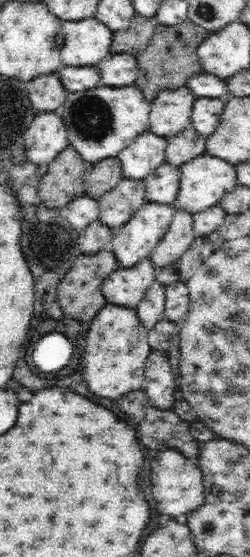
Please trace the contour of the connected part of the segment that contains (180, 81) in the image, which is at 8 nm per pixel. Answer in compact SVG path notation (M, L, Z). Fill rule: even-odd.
M189 19L176 26L162 23L160 25L162 32L157 30L155 38L151 37L145 50L136 55L140 80L135 85L143 92L148 102L152 102L162 90L184 86L190 77L203 72L196 52L199 44L210 35L209 31Z

